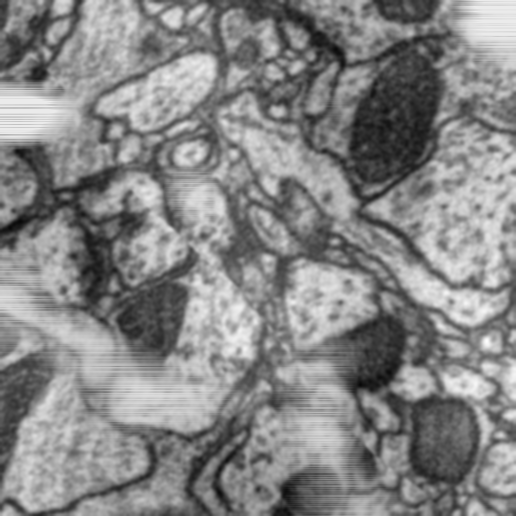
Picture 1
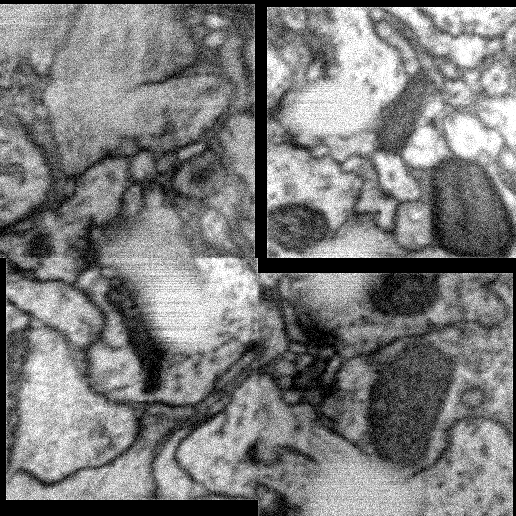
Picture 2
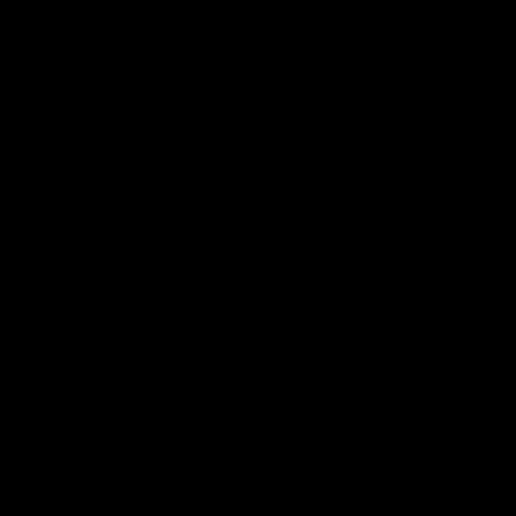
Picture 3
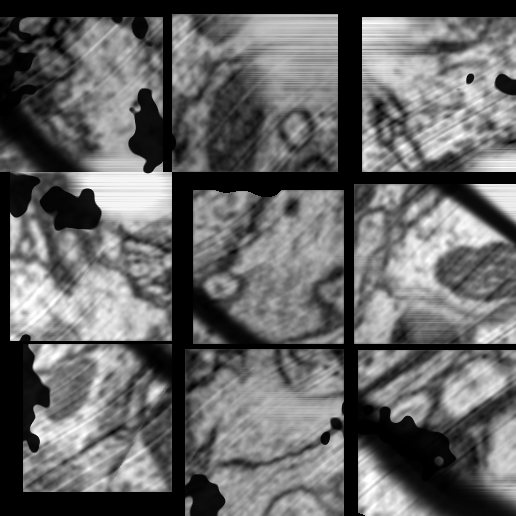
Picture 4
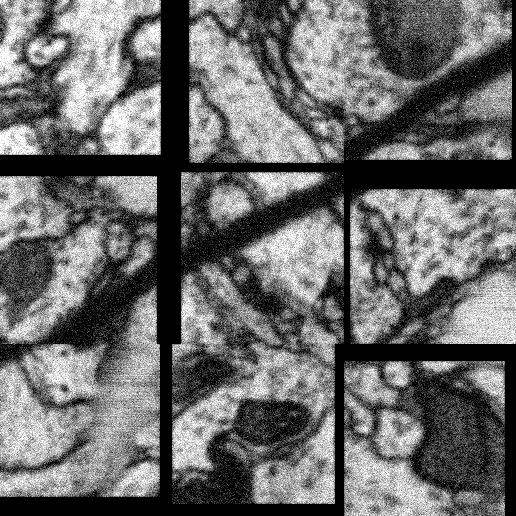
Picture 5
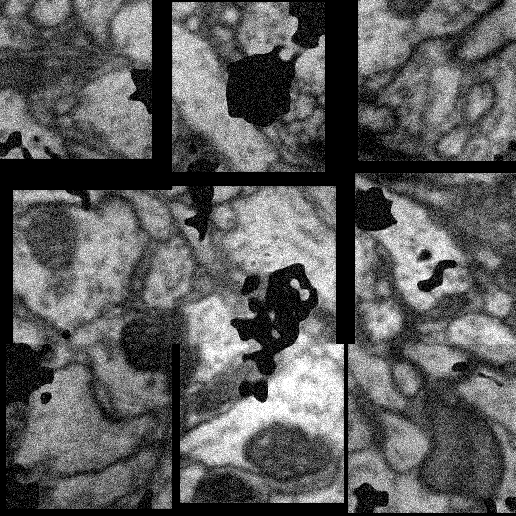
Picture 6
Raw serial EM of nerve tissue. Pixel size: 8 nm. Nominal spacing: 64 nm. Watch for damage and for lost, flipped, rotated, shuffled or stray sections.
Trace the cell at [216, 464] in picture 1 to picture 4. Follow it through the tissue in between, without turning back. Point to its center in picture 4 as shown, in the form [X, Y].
[372, 339]

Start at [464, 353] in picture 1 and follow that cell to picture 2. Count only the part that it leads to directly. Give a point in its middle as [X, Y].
[456, 95]

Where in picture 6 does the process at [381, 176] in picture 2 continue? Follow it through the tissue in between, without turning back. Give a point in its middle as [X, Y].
[376, 377]

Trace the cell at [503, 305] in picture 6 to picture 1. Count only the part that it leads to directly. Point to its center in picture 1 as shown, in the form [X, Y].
[492, 344]

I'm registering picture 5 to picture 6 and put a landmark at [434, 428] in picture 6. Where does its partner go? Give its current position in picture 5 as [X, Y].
[431, 416]

